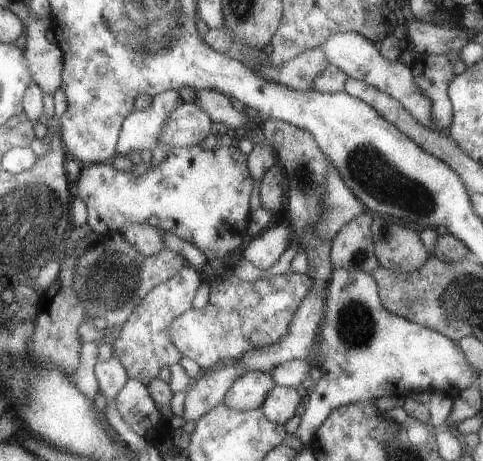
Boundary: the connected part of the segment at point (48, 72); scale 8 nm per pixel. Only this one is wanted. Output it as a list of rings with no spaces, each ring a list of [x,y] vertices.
[[[31,17],[24,27],[20,47],[27,61],[32,82],[42,93],[52,94],[60,88],[63,57],[56,43],[47,40],[48,28],[49,22]]]

